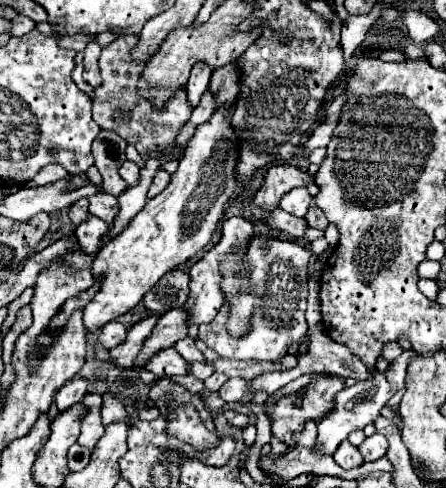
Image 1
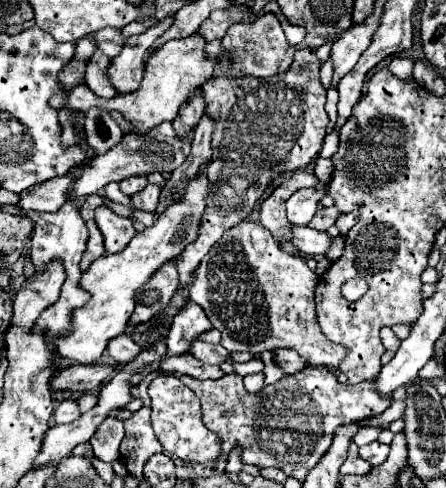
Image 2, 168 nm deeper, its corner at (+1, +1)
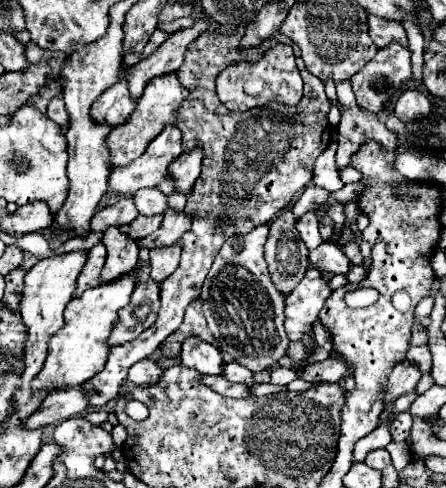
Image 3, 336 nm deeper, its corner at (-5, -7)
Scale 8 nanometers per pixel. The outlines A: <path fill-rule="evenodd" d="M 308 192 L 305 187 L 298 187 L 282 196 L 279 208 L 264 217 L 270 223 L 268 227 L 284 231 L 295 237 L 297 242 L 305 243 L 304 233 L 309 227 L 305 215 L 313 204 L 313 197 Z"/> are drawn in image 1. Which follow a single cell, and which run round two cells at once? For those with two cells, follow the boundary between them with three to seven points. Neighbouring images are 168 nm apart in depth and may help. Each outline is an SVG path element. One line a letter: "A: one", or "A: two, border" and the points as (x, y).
A: two, border (279, 208), (292, 213), (304, 218)

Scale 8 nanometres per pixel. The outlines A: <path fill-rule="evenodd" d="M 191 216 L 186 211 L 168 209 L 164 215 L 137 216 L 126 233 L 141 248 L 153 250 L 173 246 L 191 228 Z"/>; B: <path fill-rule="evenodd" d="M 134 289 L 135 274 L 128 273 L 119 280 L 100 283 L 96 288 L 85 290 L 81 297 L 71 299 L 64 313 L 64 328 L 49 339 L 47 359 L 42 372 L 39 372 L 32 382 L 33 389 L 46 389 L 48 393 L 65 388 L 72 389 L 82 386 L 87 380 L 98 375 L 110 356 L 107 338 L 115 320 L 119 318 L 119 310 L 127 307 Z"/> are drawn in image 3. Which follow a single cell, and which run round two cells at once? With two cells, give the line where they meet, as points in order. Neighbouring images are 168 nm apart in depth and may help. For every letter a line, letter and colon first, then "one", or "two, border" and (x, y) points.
A: two, border (162, 215), (161, 222), (154, 231), (148, 235), (138, 237), (136, 240)
B: one

